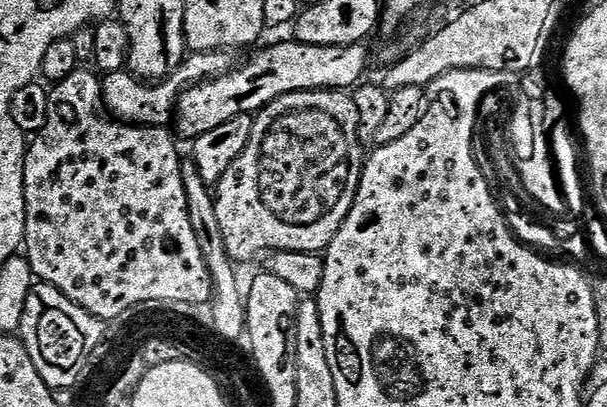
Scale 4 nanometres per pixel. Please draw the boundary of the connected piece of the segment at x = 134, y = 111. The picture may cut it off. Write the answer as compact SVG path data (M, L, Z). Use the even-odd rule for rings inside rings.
M227 52L213 54L196 54L184 57L179 67L161 82L152 84L147 80L140 80L131 73L130 69L124 68L112 74L103 74L103 104L106 113L112 119L132 126L145 126L148 128L163 128L172 121L175 106L179 103L181 95L188 88L197 86L232 69L232 55Z

